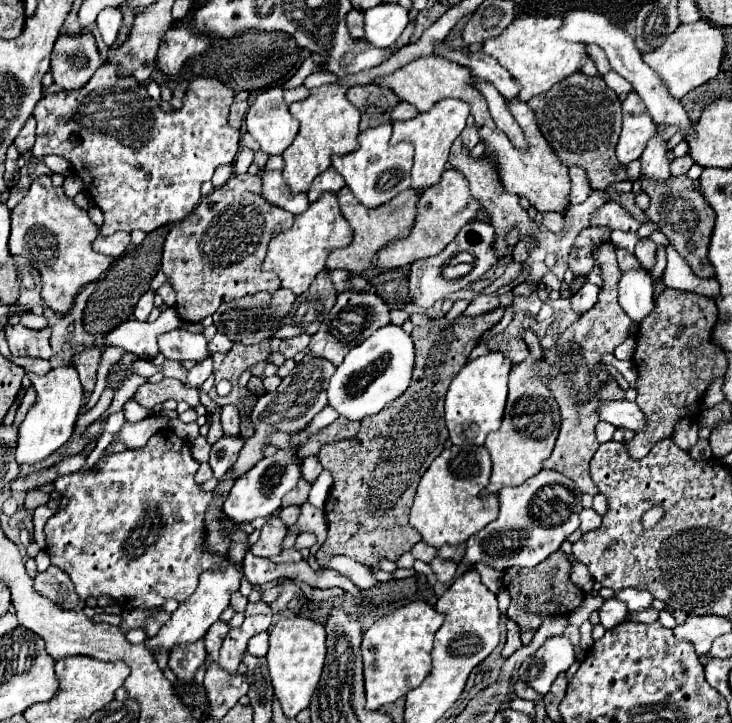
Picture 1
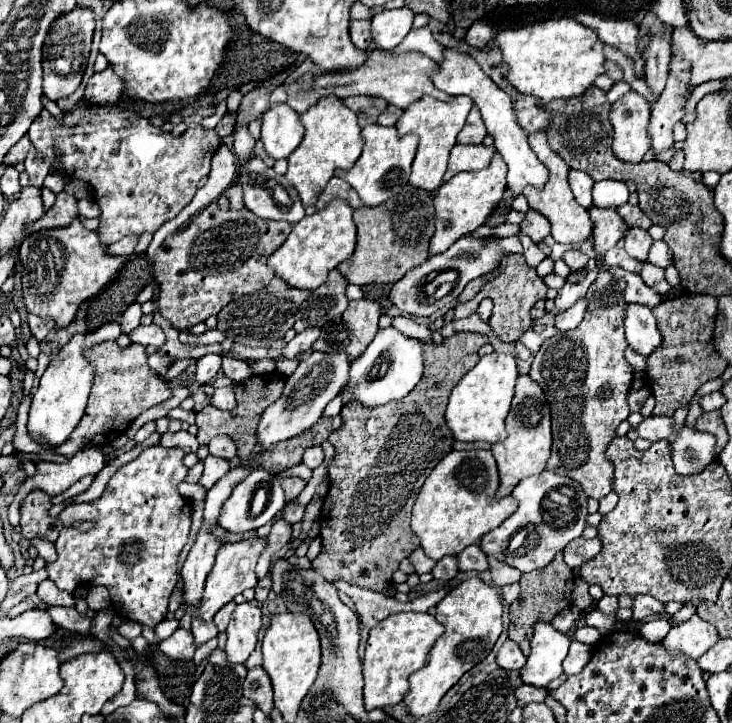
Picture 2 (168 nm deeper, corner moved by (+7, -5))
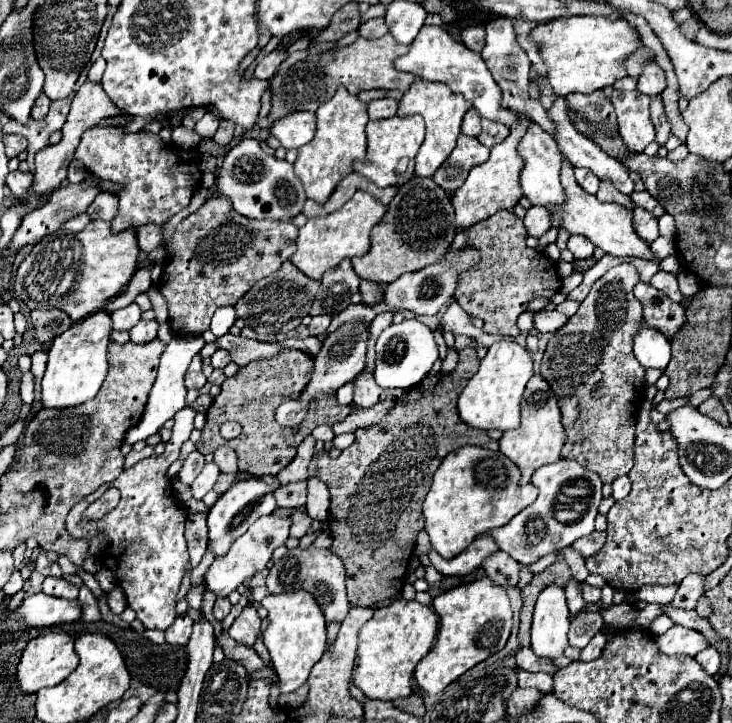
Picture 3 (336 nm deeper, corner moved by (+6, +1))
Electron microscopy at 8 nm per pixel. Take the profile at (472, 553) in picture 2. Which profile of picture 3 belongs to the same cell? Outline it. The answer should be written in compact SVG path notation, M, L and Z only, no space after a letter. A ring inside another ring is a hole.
M496 551L494 555L490 555L490 559L486 559L486 563L482 563L482 569L494 583L498 583L502 587L514 587L518 583L520 565L504 551Z

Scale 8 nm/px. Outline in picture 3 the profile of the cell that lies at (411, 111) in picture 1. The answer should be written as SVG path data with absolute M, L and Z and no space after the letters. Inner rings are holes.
M376 99L368 105L368 115L370 119L386 119L386 117L394 117L396 109L398 109L396 99Z

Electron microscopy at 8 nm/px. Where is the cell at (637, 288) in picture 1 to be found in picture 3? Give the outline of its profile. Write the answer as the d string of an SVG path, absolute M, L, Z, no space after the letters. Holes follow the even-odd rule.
M640 319L640 327L634 335L634 355L642 367L666 369L670 361L670 341Z

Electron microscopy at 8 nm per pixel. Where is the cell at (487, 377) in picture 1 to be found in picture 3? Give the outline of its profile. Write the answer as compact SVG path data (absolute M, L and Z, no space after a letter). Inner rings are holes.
M512 341L494 343L480 361L478 373L468 381L468 387L458 397L460 419L466 425L484 431L516 429L520 425L520 397L532 375L532 359L524 347Z

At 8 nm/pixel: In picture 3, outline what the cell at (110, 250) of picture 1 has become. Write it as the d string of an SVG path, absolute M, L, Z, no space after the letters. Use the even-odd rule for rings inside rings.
M150 225L150 227L136 227L136 239L138 239L138 247L142 251L152 251L154 247L162 245L162 237L160 237L160 227L158 225Z

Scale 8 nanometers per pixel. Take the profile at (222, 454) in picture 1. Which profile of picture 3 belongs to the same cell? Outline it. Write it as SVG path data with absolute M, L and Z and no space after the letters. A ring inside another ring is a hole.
M214 461L206 463L204 469L202 469L202 473L200 473L200 475L196 477L196 481L192 483L192 495L194 495L194 499L202 499L202 497L214 487L218 475L220 475L218 465L216 465Z

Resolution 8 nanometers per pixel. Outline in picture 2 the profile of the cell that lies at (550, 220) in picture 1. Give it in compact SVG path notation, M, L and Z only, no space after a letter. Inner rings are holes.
M529 209L525 213L523 223L520 224L520 235L529 235L533 241L539 243L539 241L543 241L547 237L547 231L549 231L547 219L541 213Z

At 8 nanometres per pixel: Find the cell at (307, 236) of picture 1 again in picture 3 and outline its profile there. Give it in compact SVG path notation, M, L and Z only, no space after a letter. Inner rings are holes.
M356 191L350 201L346 201L338 211L326 217L312 217L298 231L296 253L290 257L290 263L298 267L310 279L320 279L324 271L334 269L346 257L360 257L370 249L370 229L382 219L386 205L378 203L366 191Z

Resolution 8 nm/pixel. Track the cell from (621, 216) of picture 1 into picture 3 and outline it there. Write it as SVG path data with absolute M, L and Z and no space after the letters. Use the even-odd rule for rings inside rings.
M642 191L642 193L632 193L630 195L630 199L634 201L634 205L636 207L642 207L642 209L646 209L648 213L652 213L654 217L660 217L660 215L664 215L664 209L662 209L662 205L652 197L652 195L648 195L646 191Z

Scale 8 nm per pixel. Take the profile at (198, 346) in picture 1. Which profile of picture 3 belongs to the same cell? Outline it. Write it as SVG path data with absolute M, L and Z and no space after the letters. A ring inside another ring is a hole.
M140 321L130 329L130 341L134 343L148 343L158 333L158 321Z

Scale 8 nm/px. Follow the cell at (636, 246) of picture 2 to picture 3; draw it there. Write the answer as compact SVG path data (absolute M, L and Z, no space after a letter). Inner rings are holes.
M634 209L632 211L632 223L634 223L634 229L638 231L638 237L644 241L644 243L652 243L660 233L658 233L658 219L652 217L648 211L644 209Z

